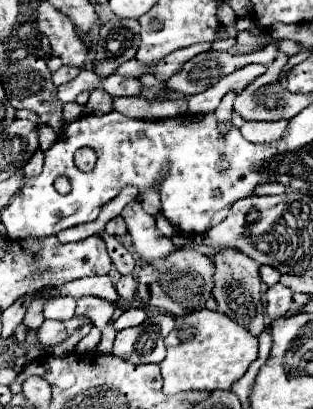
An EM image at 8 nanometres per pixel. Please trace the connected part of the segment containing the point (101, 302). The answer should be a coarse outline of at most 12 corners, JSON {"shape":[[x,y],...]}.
{"shape":[[79,297],[75,315],[93,317],[105,329],[117,303],[101,297]]}

